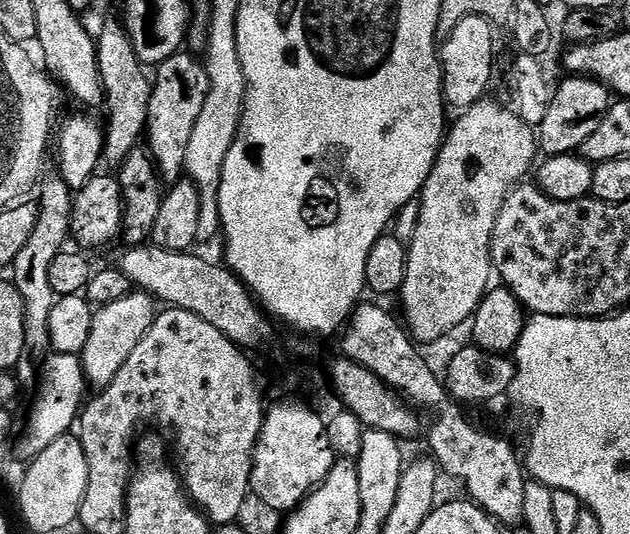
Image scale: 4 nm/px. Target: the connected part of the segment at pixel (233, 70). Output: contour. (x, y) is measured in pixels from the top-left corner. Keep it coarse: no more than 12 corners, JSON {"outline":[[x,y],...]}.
{"outline":[[231,43],[205,61],[211,84],[185,175],[200,193],[197,239],[221,231],[219,190],[247,82]]}

